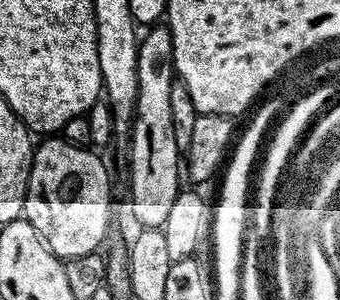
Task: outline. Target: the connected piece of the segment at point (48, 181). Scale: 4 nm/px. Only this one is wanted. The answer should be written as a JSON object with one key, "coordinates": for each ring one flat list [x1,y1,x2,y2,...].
{"coordinates":[[50,137,47,143,42,143,33,148,32,162,30,165,30,179,26,183,26,209,24,212,24,218,33,225,36,229,36,233,46,242,46,247,59,259,65,261,72,257,84,257,88,253,98,251,101,248,101,243,107,242,106,230,110,227,110,175,106,172,106,167,93,155,93,150,87,149,85,146,77,143,68,143,65,138,62,137]]}

